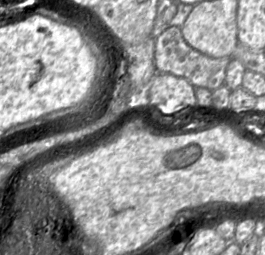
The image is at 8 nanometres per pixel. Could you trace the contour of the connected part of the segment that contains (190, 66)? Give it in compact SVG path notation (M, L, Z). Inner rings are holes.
M171 26L155 39L154 62L157 73L170 73L188 80L195 88L211 91L225 82L226 69L231 57L212 58L193 49L185 41L180 27Z

